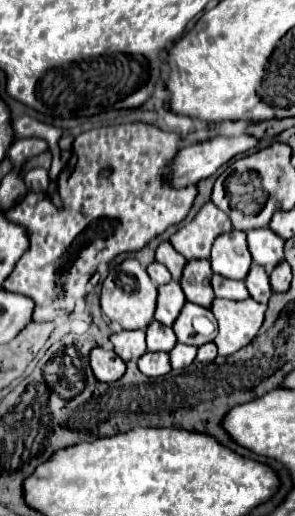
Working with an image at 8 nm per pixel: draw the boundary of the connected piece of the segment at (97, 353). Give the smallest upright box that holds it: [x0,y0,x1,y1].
[90,347,126,383]

